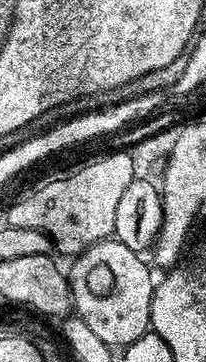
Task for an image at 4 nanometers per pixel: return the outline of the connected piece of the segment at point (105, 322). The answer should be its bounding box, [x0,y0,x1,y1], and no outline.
[66,238,154,346]

